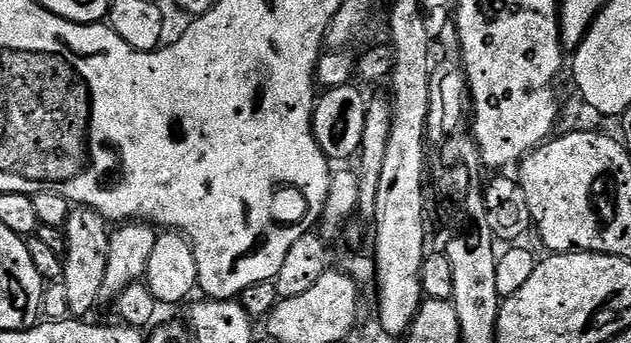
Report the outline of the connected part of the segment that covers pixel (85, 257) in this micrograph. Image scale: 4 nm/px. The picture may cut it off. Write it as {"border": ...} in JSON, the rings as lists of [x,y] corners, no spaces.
{"border":[[[74,207],[70,210],[70,217],[64,226],[66,234],[66,251],[62,265],[62,289],[66,292],[66,305],[70,308],[69,316],[74,319],[86,319],[90,312],[97,307],[98,301],[103,300],[102,288],[104,287],[104,270],[108,268],[108,243],[110,242],[111,230],[108,223],[100,214],[91,209]]]}

